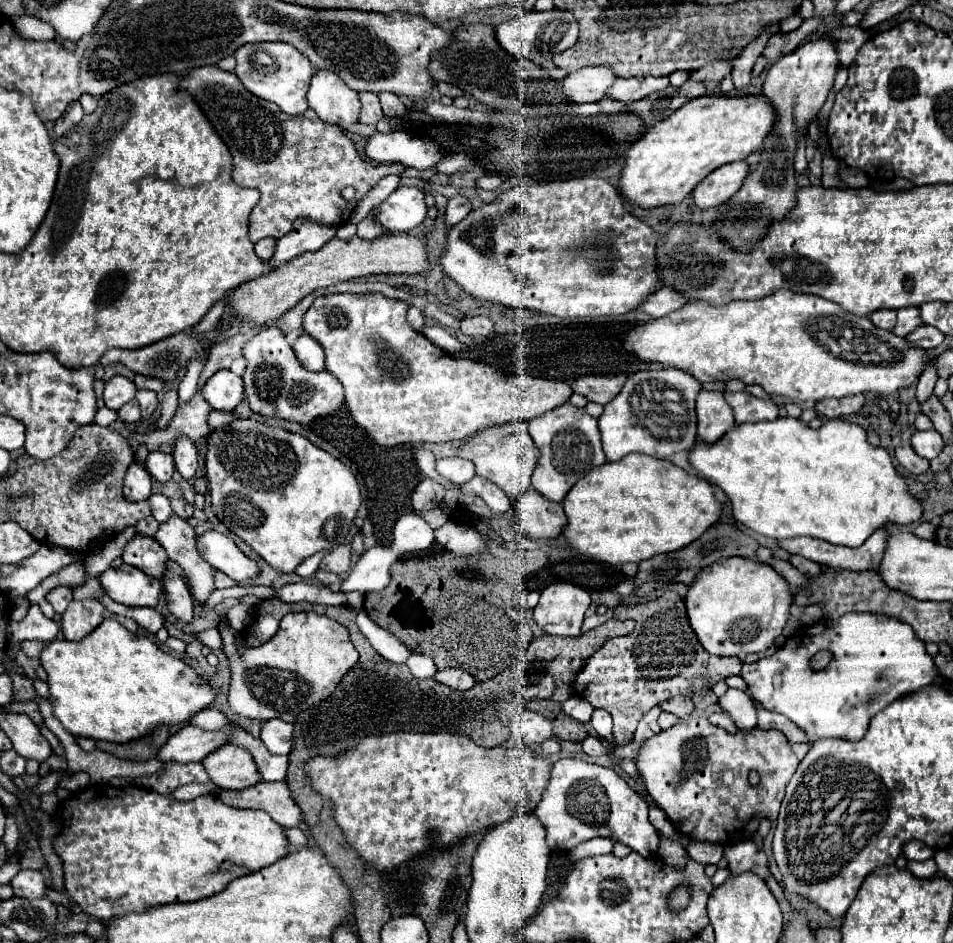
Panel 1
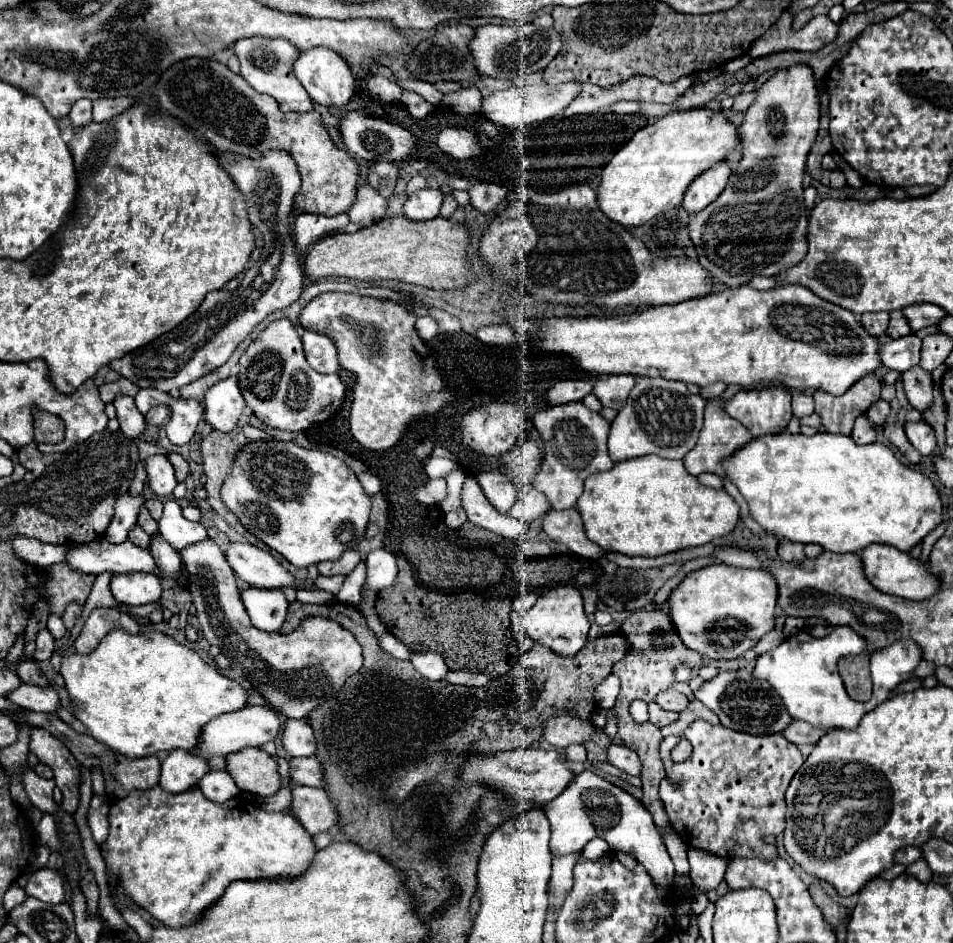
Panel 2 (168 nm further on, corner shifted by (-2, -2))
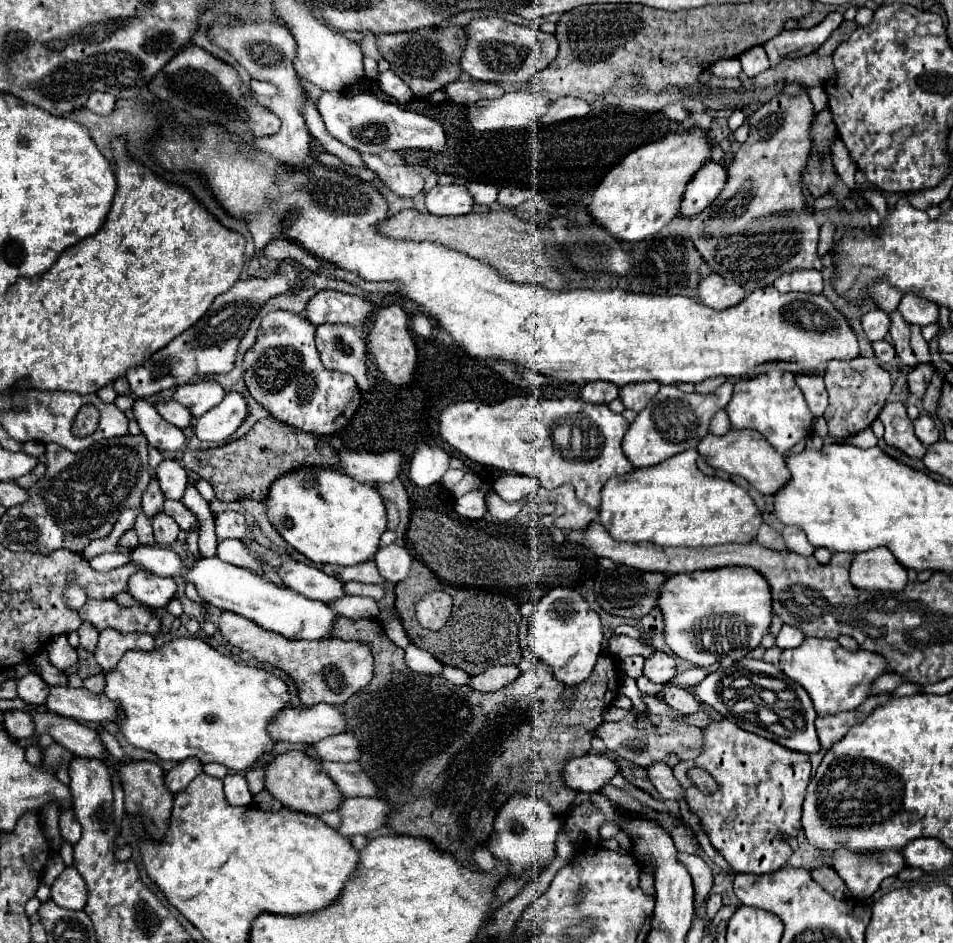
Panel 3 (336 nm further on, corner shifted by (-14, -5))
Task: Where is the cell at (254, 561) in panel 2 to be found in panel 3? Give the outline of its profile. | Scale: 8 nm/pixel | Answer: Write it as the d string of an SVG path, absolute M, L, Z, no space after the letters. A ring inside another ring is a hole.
M290 560L284 566L280 566L278 572L286 587L294 588L296 592L300 592L312 600L332 602L332 600L346 596L344 582L338 580L336 576L324 574L320 568Z

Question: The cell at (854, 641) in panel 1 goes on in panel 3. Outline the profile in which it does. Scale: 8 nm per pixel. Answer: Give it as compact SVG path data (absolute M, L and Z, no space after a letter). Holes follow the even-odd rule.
M806 638L798 648L782 652L780 668L786 676L790 676L794 682L806 688L816 706L818 716L826 716L854 710L858 704L862 704L868 698L872 680L886 672L886 662L882 660L882 656L874 652L844 650L836 640Z

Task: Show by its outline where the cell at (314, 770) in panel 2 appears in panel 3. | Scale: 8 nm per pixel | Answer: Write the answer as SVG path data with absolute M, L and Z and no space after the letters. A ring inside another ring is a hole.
M322 762L322 766L344 796L380 796L378 784L358 762Z

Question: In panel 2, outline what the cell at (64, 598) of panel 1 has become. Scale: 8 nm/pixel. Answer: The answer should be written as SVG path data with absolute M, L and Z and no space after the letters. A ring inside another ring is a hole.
M66 605L66 611L64 611L62 619L64 619L64 625L66 625L68 631L74 627L74 623L78 621L80 615L82 615L82 605Z

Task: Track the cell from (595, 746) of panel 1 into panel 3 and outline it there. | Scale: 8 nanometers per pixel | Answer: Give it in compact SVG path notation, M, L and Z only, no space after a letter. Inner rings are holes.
M658 762L658 764L652 764L648 768L648 776L652 780L652 784L656 786L656 790L660 792L662 798L666 800L686 800L686 792L682 792L682 786L678 786L678 782L674 780L674 774L672 774L672 768Z

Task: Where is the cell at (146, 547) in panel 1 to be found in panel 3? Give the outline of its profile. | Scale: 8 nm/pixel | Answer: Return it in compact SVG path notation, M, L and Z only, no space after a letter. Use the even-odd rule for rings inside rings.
M140 512L136 516L136 522L134 522L134 532L140 540L140 544L154 544L154 536L152 536L152 526L150 526L150 520L146 518L144 512Z

